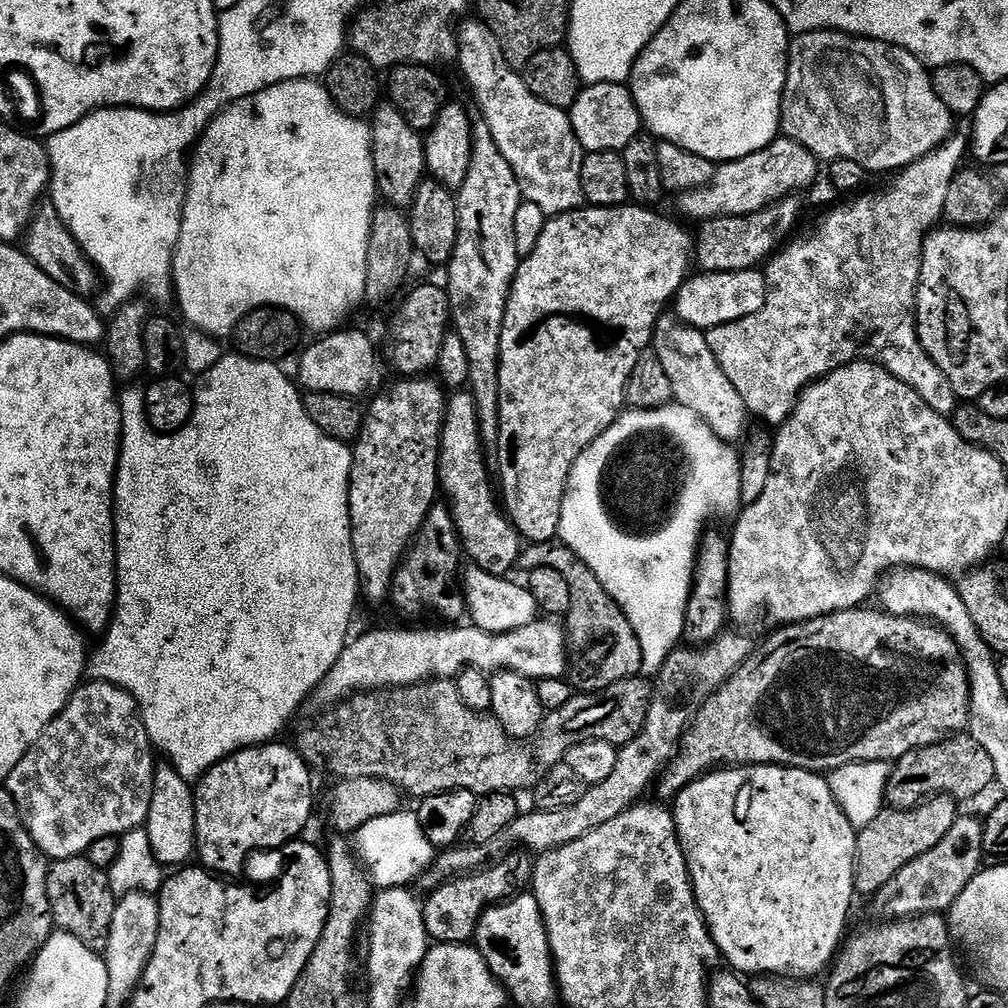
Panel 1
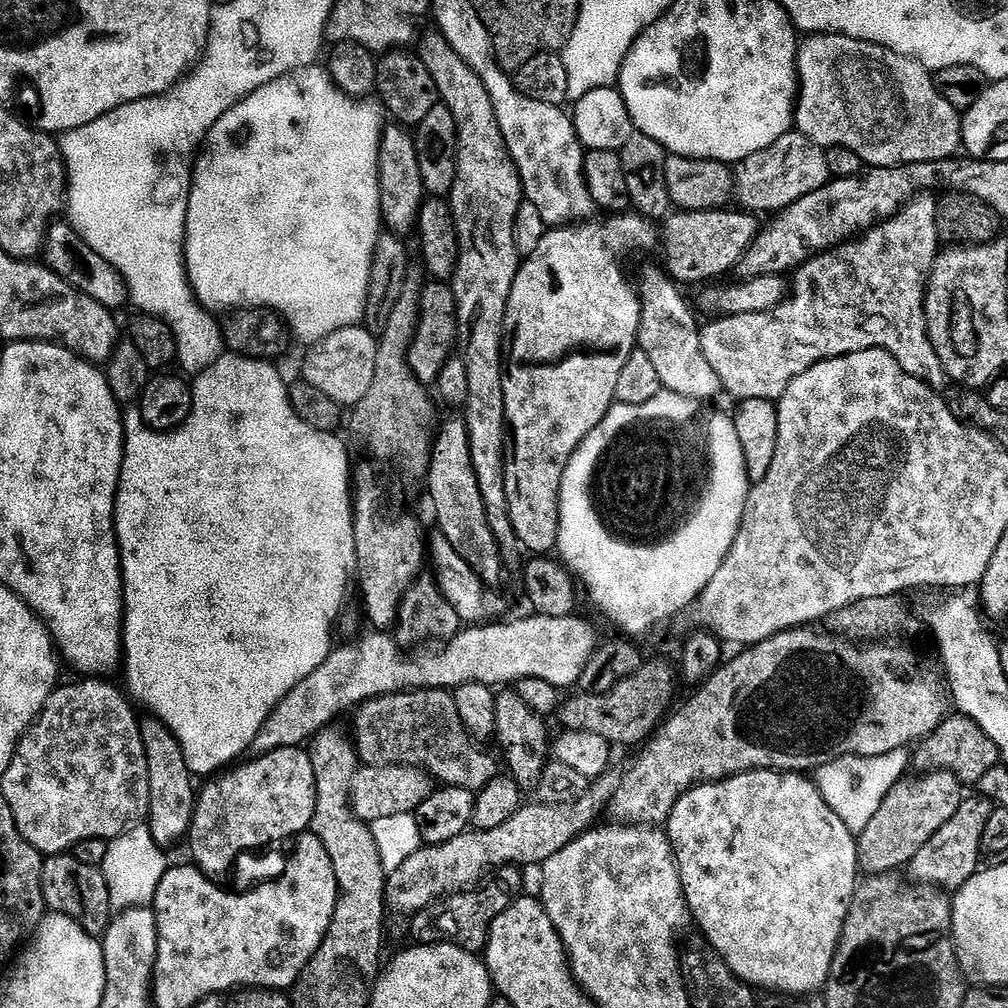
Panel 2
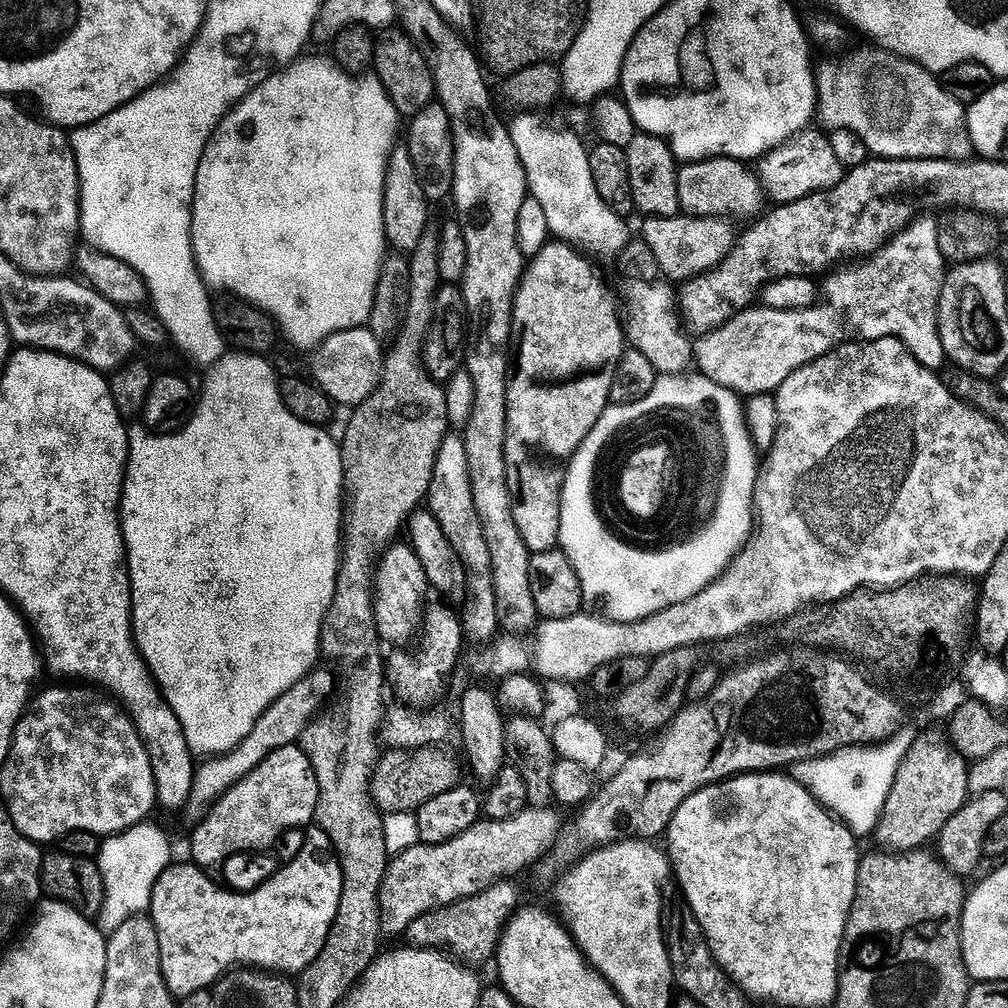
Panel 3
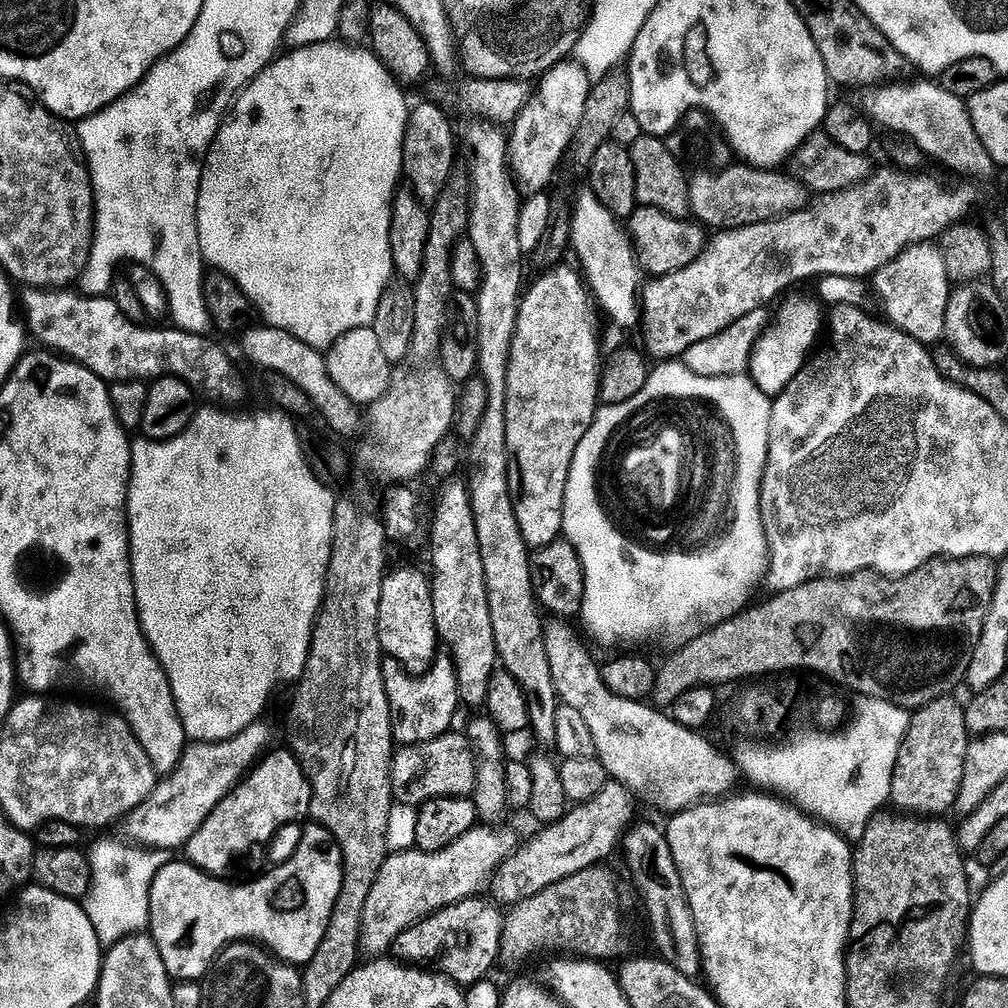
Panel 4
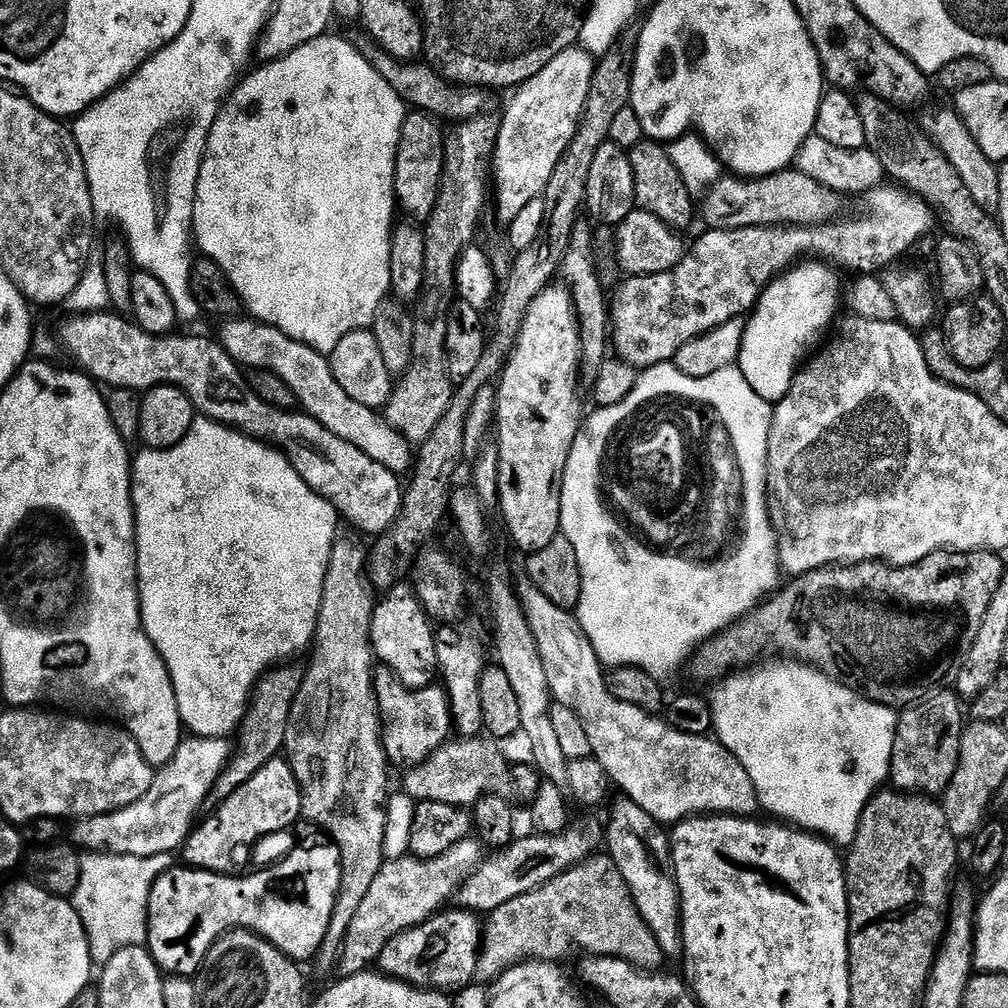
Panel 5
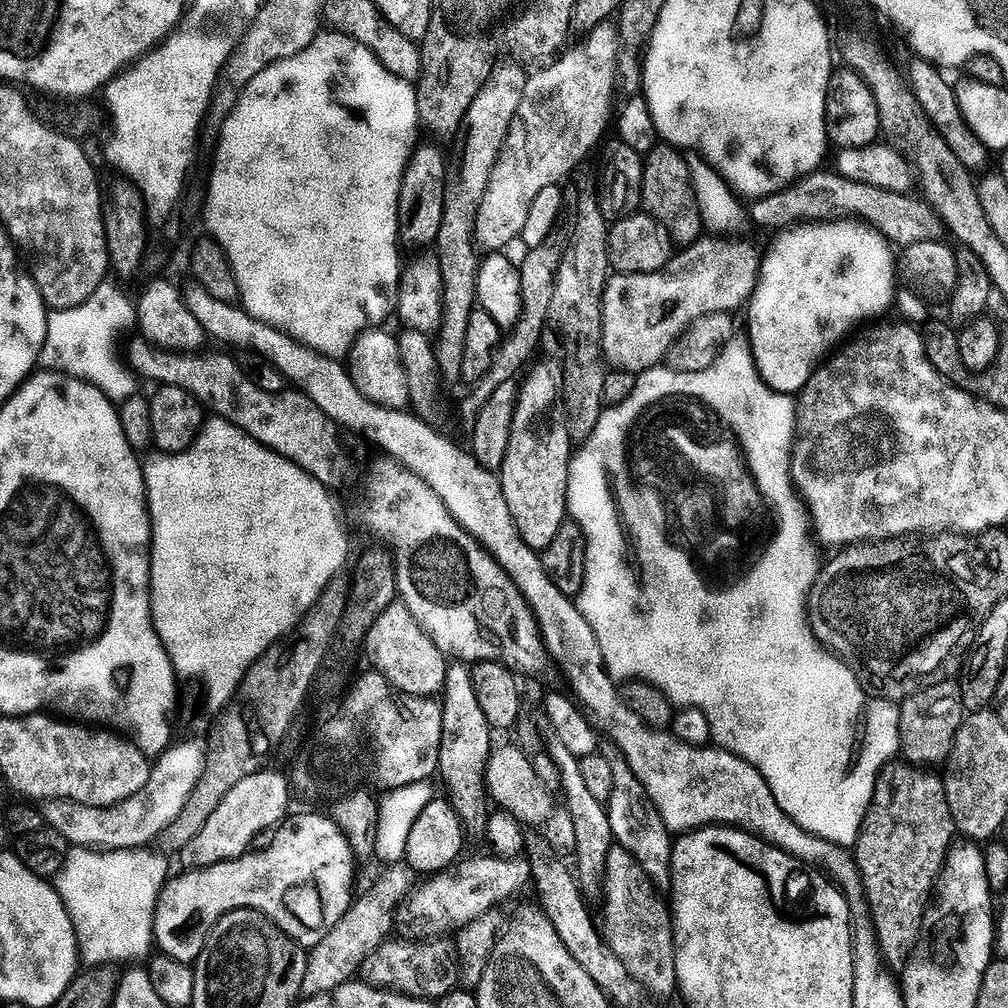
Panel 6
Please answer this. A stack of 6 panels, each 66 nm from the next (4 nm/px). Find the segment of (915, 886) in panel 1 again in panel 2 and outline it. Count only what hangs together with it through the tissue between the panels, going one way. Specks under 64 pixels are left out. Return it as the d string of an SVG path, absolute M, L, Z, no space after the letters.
M961 799L958 810L954 810L954 818L950 818L950 822L946 822L946 826L942 826L942 830L938 830L938 834L934 834L934 838L930 838L922 850L918 850L910 865L910 871L918 879L915 881L941 890L958 890L971 876L976 875L981 867L983 831L994 809L991 799L979 799Z

